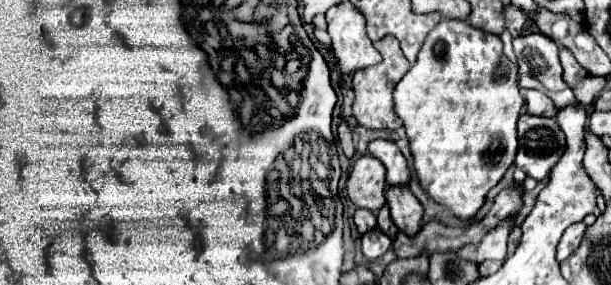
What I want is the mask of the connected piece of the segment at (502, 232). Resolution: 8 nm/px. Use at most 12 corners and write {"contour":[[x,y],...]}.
{"contour":[[516,214],[500,222],[480,242],[458,250],[460,258],[504,260]]}

